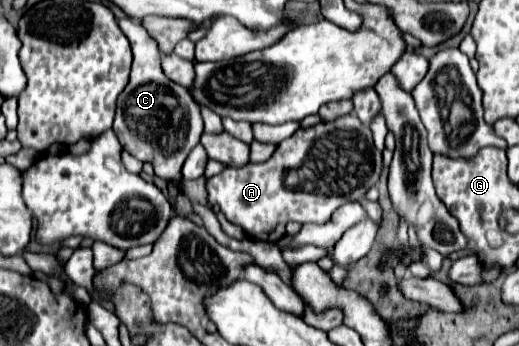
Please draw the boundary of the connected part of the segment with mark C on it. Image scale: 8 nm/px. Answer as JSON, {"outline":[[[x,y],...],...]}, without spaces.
{"outline":[[[124,18],[118,24],[124,36],[130,40],[134,62],[130,82],[118,98],[114,132],[128,154],[138,158],[140,162],[150,162],[154,166],[156,176],[180,182],[180,168],[202,136],[200,106],[192,100],[186,88],[174,84],[164,76],[164,72],[160,72],[158,46],[154,38],[144,30],[144,26],[132,22],[130,18]]]}

